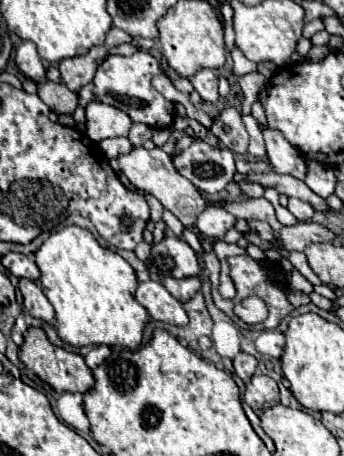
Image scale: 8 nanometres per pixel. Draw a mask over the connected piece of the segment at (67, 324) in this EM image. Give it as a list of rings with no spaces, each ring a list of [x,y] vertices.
[[[74,225],[50,235],[34,255],[42,273],[42,291],[56,311],[56,331],[64,343],[138,349],[148,311],[134,297],[138,281],[126,259],[100,247],[88,229]]]

